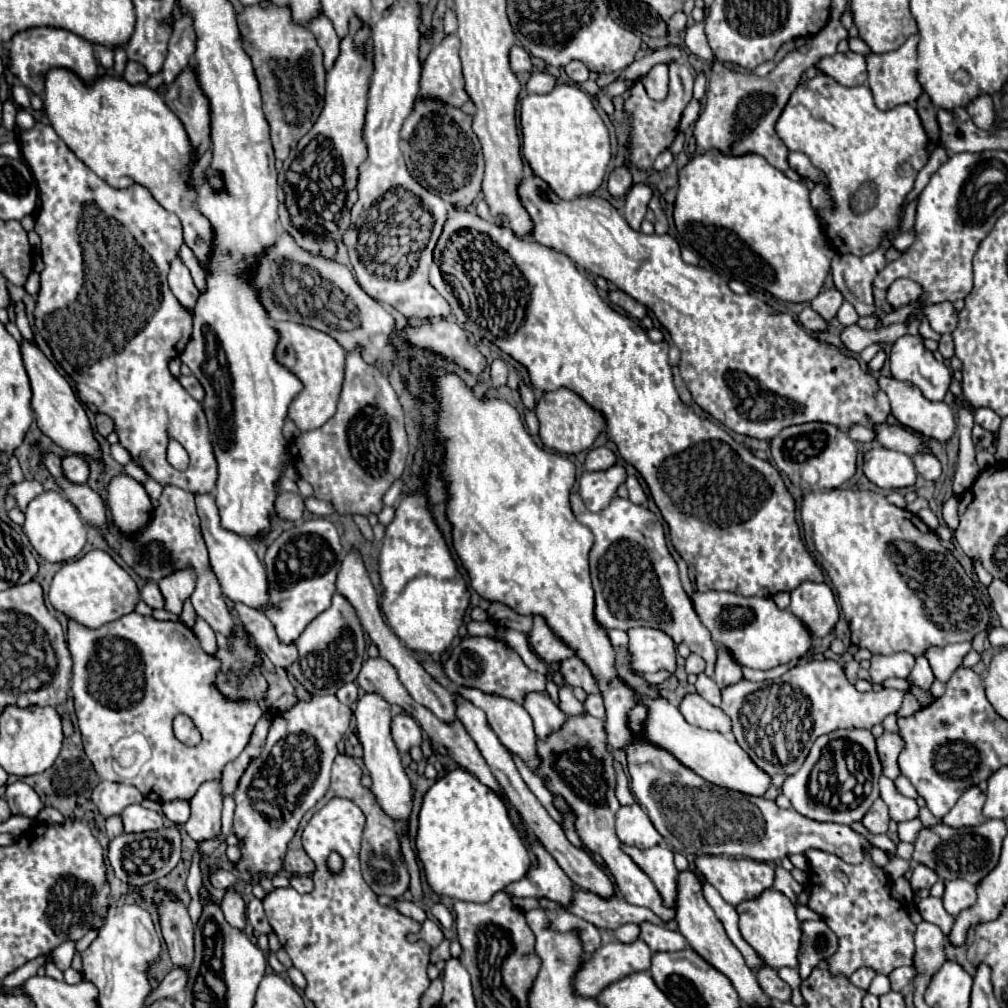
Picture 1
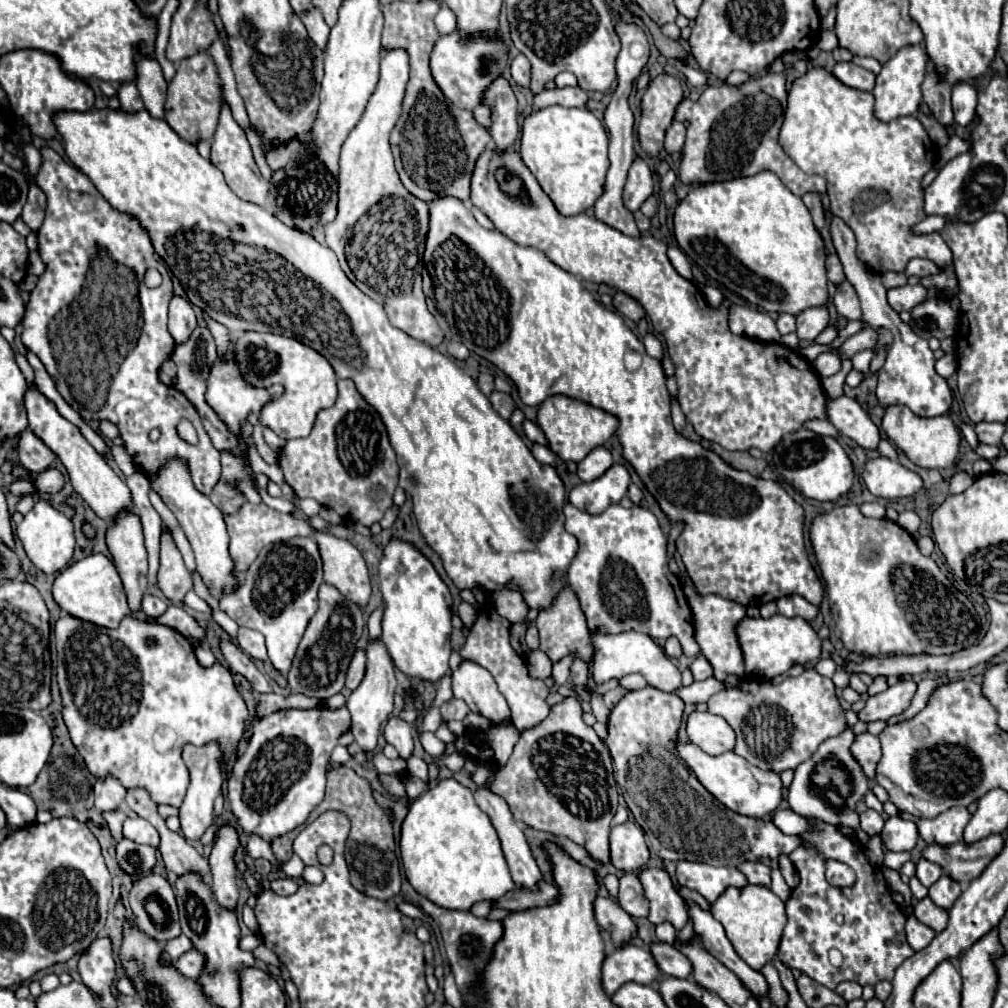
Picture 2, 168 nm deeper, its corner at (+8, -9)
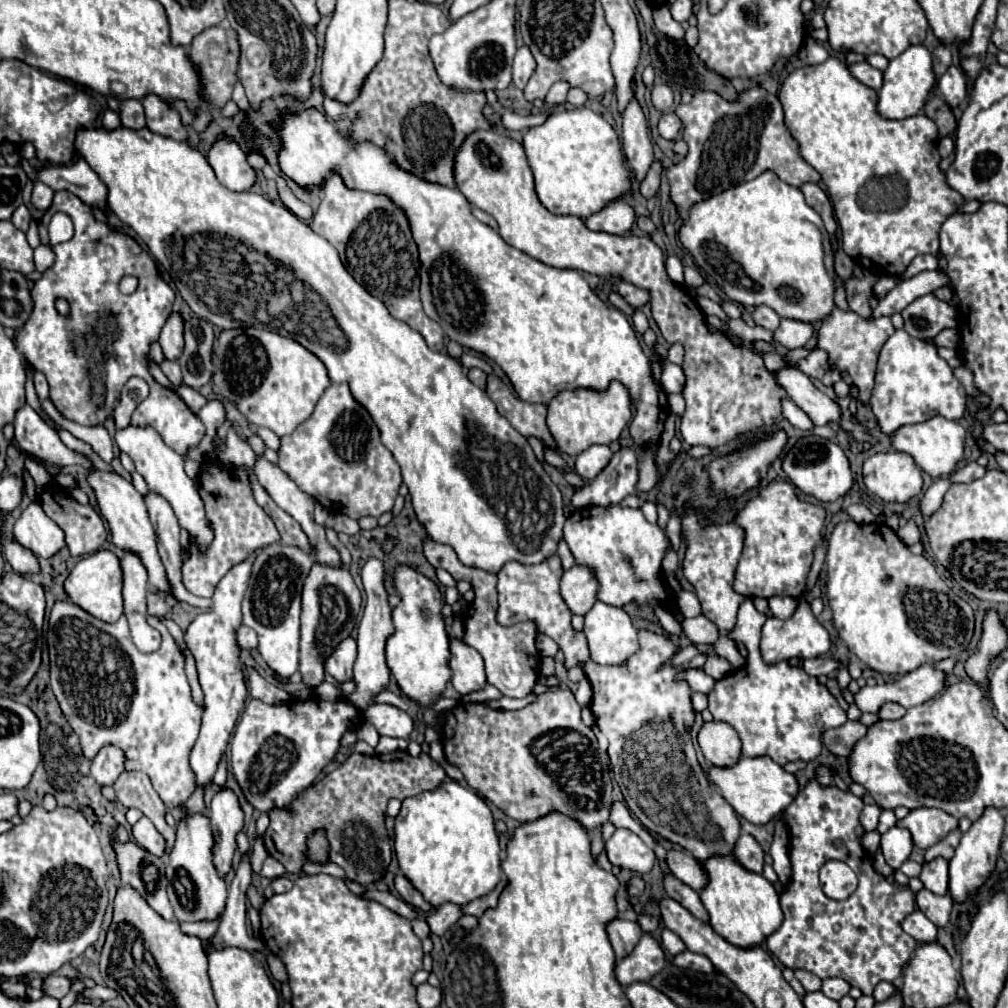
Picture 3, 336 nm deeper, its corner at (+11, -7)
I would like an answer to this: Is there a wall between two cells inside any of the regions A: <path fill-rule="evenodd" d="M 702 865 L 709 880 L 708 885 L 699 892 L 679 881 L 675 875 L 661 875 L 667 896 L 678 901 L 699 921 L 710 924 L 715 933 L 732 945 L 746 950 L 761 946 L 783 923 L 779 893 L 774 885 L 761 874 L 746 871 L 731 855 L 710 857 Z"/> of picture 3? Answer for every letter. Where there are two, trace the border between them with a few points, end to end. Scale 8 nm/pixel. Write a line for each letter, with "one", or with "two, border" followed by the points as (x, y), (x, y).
A: two, border (699, 892), (699, 898), (709, 917), (709, 923)

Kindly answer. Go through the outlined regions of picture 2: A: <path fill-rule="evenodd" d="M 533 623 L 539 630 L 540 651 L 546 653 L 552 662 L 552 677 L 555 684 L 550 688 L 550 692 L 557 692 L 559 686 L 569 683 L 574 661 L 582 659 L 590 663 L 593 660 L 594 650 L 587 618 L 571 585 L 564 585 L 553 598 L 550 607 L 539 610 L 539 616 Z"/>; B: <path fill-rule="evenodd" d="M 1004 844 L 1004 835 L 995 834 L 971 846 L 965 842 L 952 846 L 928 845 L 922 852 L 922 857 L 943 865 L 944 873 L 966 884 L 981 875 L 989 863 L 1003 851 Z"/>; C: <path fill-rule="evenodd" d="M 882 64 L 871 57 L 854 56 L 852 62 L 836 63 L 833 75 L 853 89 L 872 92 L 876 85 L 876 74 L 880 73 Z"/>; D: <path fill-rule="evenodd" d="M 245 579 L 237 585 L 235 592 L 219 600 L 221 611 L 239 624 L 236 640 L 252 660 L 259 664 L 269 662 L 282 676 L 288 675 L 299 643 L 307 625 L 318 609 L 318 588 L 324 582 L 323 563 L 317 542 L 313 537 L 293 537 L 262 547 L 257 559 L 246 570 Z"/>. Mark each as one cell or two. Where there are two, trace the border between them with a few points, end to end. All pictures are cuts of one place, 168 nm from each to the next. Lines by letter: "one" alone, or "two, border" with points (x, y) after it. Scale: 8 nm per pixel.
A: two, border (578, 658), (572, 651), (552, 662)
B: one
C: two, border (851, 62), (864, 68), (876, 73)
D: two, border (239, 626), (247, 626), (261, 633), (264, 638), (268, 660)

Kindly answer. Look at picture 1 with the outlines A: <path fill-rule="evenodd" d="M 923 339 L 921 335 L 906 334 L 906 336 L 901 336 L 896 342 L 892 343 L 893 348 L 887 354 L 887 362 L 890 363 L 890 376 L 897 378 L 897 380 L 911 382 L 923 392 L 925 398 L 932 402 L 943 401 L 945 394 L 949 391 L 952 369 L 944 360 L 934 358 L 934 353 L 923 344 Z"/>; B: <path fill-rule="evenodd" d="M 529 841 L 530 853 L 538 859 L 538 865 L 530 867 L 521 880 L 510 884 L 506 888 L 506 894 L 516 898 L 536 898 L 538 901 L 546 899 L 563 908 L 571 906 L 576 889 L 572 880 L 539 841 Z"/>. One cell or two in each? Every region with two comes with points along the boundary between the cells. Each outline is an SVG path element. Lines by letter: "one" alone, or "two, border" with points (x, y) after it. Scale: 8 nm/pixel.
A: one
B: one

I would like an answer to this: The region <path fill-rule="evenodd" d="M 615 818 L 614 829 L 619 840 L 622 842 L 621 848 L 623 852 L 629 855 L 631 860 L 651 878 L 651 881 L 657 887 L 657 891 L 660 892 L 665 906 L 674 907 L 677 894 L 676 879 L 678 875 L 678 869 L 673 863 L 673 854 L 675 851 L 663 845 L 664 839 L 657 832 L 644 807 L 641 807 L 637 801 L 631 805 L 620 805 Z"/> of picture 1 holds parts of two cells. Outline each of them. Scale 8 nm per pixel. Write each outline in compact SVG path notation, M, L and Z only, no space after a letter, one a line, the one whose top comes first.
M637 801L631 805L620 805L615 815L614 829L619 840L637 848L652 848L663 844L664 839L657 832L644 807Z
M621 843L621 848L651 878L665 906L674 907L678 875L678 869L673 863L675 851L663 844L652 848L637 848Z

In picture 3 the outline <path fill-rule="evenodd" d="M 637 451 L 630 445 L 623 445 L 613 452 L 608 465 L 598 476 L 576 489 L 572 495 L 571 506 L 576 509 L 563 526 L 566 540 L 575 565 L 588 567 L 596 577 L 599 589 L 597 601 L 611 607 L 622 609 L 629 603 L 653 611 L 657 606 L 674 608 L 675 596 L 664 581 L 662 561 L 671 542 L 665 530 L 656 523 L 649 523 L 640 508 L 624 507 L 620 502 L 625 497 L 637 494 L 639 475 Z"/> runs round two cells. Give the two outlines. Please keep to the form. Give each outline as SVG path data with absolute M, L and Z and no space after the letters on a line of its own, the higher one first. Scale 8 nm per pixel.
M630 445L614 451L612 459L598 476L575 490L571 506L577 510L620 504L625 497L637 494L639 463L636 453Z
M620 504L577 509L563 526L566 540L575 565L588 567L596 577L599 589L597 601L622 609L629 603L653 611L657 606L674 608L675 596L664 581L662 561L671 542L665 530L656 523L649 523L640 508Z

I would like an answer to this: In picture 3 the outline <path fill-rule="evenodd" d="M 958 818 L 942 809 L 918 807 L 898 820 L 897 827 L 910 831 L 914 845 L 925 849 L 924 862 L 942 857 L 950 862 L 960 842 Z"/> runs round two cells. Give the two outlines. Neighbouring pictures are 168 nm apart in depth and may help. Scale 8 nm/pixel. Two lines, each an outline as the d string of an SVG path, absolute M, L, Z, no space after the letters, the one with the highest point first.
M918 807L898 820L897 827L908 829L914 845L924 850L942 841L949 833L959 830L958 822L957 817L950 816L942 809Z
M959 830L949 833L948 836L944 837L942 841L932 845L929 849L925 849L924 862L933 861L934 858L942 857L946 861L950 862L951 857L954 857L955 851L958 848L960 842L961 832Z

